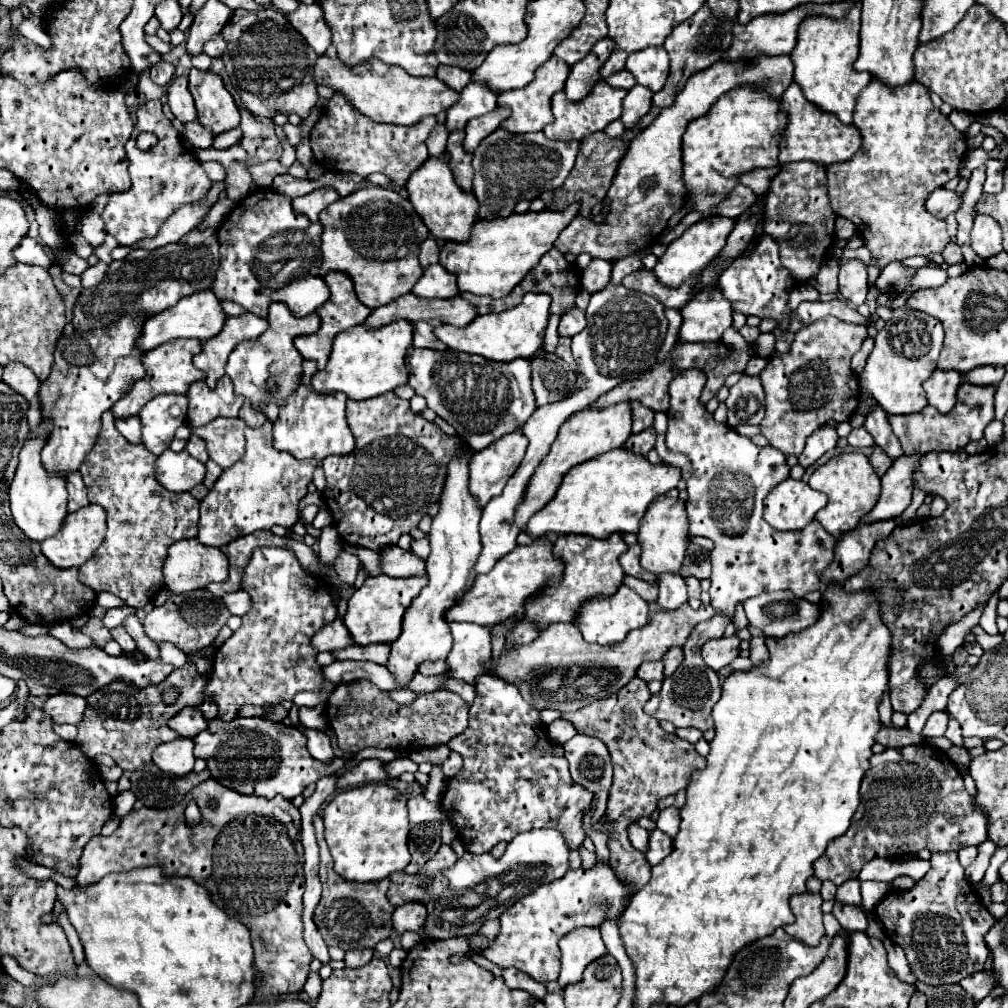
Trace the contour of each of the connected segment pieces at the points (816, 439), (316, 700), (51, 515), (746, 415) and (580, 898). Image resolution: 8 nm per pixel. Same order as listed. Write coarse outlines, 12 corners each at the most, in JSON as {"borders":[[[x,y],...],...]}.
{"borders":[[[832,426],[818,428],[798,456],[808,468],[836,446],[838,434]],[[298,692],[296,706],[314,708],[320,704],[318,692]],[[52,424],[20,452],[8,490],[16,526],[34,542],[68,516],[66,480],[44,470]],[[744,374],[730,388],[728,424],[760,424],[760,378]],[[608,866],[568,870],[502,912],[480,954],[542,984],[560,938],[624,910]]]}

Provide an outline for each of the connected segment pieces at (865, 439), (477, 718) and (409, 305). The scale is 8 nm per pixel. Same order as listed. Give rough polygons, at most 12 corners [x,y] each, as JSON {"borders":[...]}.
{"borders":[[[854,428],[848,436],[850,446],[874,446],[866,428]],[[482,676],[450,750],[446,818],[466,850],[532,828],[584,842],[570,780],[518,688]],[[408,292],[380,308],[362,326],[396,320],[440,320],[466,326],[478,312],[458,296],[426,300]]]}

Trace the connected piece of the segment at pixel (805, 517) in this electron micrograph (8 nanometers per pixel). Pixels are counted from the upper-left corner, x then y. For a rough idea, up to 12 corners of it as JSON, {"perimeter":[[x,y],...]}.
{"perimeter":[[786,478],[766,496],[764,520],[802,530],[826,494]]}

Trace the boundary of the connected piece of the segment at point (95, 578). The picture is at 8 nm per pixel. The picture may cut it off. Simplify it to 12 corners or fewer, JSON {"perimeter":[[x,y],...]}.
{"perimeter":[[102,414],[80,466],[108,514],[78,570],[144,608],[166,550],[198,532],[198,500],[156,480],[156,456]]}

